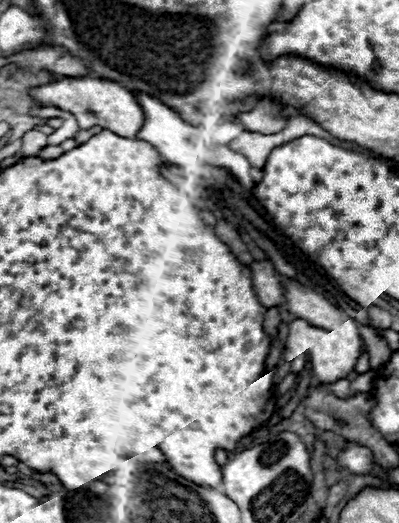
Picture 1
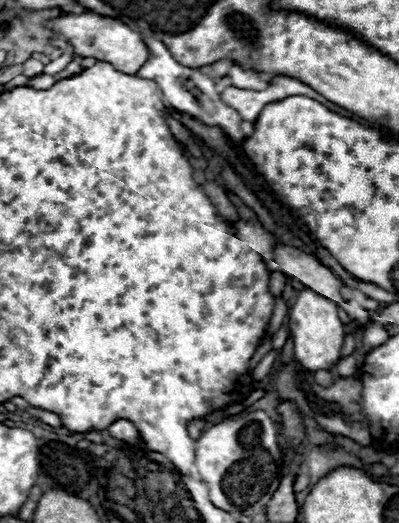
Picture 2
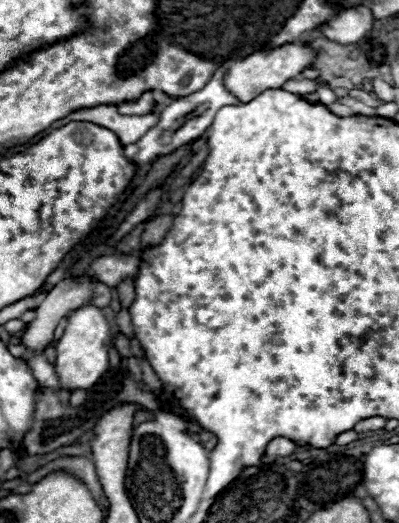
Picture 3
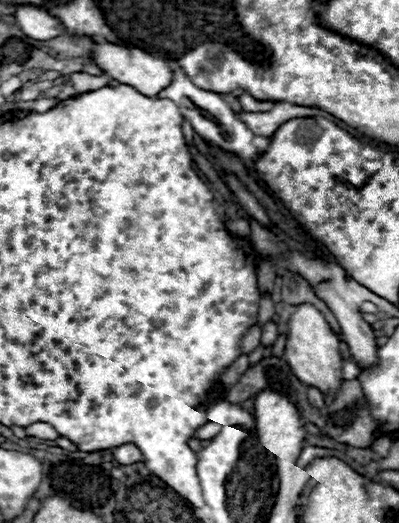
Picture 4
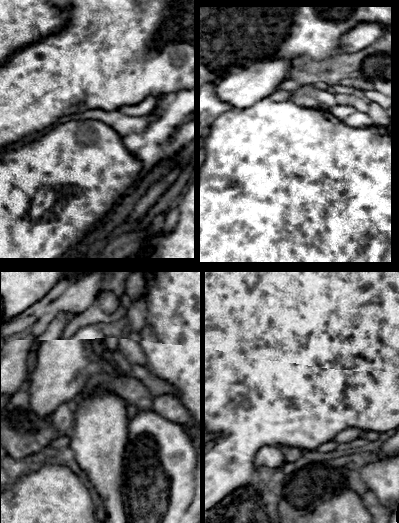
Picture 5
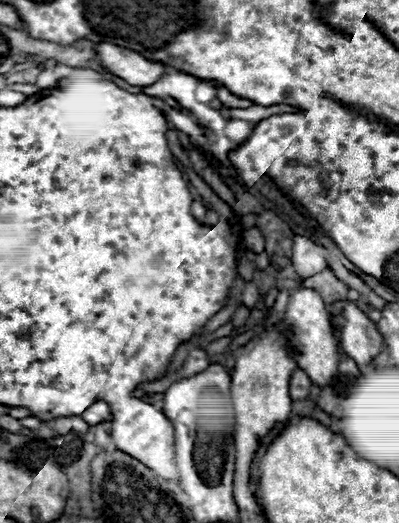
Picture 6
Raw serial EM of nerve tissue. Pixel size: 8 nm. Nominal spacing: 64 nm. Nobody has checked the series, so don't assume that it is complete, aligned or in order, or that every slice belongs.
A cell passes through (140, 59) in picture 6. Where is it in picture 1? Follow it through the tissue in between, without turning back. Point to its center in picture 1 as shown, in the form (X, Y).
(95, 102)

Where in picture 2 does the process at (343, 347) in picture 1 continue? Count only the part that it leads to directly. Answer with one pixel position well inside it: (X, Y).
(318, 335)

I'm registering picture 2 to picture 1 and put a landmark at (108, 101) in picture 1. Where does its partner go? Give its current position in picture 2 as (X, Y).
(106, 35)

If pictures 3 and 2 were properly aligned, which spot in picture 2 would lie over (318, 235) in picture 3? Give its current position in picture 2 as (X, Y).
(86, 219)

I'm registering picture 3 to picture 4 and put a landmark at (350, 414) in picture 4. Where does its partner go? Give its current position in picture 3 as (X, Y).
(40, 419)

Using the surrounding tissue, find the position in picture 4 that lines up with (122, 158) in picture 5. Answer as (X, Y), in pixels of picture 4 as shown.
(274, 155)

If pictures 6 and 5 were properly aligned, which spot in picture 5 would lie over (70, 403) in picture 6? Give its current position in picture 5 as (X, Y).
(280, 425)

